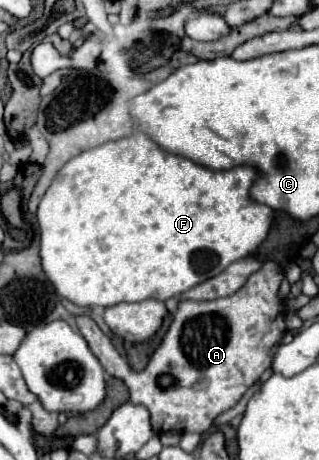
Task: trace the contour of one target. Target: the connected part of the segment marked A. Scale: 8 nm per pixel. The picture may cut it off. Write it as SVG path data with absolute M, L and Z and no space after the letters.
M265 262L233 296L207 302L179 300L165 340L151 356L149 366L141 372L131 370L91 316L77 316L77 326L107 374L121 378L129 388L131 402L149 410L151 426L157 434L169 430L203 434L211 428L213 420L233 408L249 386L271 366L277 342L285 332L285 308L277 296L279 284L279 266Z

